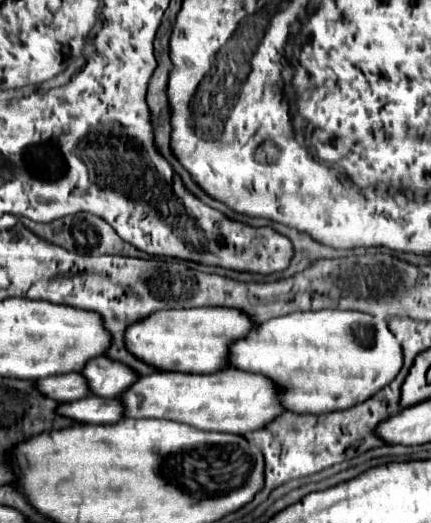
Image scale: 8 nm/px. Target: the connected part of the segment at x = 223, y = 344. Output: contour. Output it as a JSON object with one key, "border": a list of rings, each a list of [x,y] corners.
{"border":[[[227,307],[155,311],[125,329],[125,349],[155,369],[209,373],[227,367],[229,345],[251,329],[253,323],[247,315]]]}

